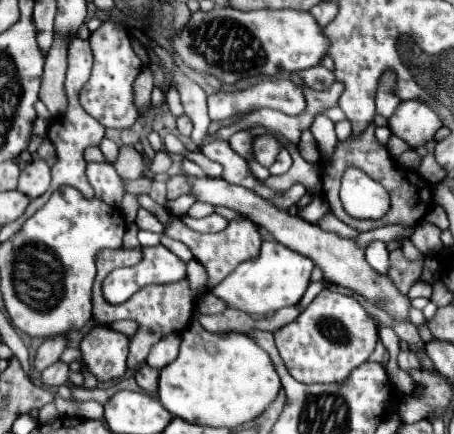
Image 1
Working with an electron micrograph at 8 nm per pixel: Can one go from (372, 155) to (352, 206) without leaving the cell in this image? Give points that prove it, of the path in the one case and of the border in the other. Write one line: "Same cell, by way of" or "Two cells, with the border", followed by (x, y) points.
Two cells, with the border (387, 193), (387, 190), (380, 183), (377, 183), (372, 177), (369, 177), (364, 171), (357, 168), (348, 168), (344, 172), (340, 186)

